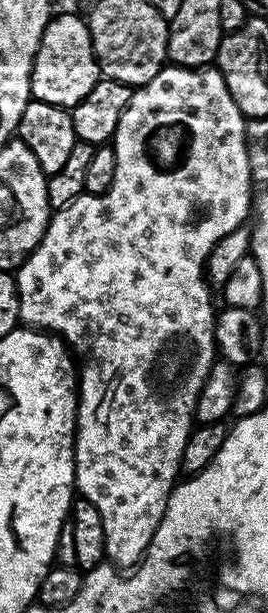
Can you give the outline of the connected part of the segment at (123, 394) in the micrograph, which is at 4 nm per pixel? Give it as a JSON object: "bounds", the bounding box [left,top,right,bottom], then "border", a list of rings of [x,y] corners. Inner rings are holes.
{"bounds":[16,65,252,569],"border":[[[167,65],[163,67],[160,73],[156,73],[156,77],[152,77],[152,81],[148,81],[143,87],[137,88],[131,94],[128,105],[124,109],[124,113],[120,117],[120,125],[116,129],[112,146],[116,153],[116,173],[112,177],[112,185],[102,195],[87,195],[85,193],[73,199],[66,207],[59,207],[51,214],[50,223],[46,226],[46,231],[42,234],[42,240],[38,242],[38,247],[28,256],[17,268],[16,278],[18,280],[18,296],[20,297],[20,320],[25,326],[35,328],[39,331],[45,331],[52,335],[61,335],[67,348],[72,349],[76,356],[77,366],[80,368],[78,376],[78,430],[74,433],[74,485],[77,494],[83,499],[92,501],[92,505],[96,505],[96,509],[100,512],[100,521],[104,521],[104,545],[106,546],[106,559],[113,566],[119,569],[133,569],[146,555],[148,545],[152,545],[152,537],[156,533],[156,529],[160,525],[160,521],[166,512],[168,505],[168,497],[170,492],[176,486],[176,480],[182,471],[182,454],[184,453],[184,441],[188,441],[190,432],[196,426],[194,410],[196,409],[196,401],[200,397],[200,389],[204,385],[204,381],[210,372],[210,366],[216,362],[216,348],[214,345],[214,320],[216,318],[216,306],[210,300],[212,288],[206,282],[206,258],[210,255],[210,251],[216,245],[216,241],[220,241],[220,237],[224,237],[228,233],[232,233],[232,229],[243,226],[247,222],[248,216],[252,211],[252,184],[250,181],[250,166],[248,165],[248,149],[246,148],[246,116],[240,113],[240,109],[236,109],[236,101],[232,101],[232,93],[228,93],[228,85],[224,85],[224,77],[218,71],[217,66],[208,67],[175,67]],[[182,127],[186,130],[186,148],[182,151]],[[206,207],[206,231],[190,231],[190,222],[193,221],[194,215],[198,215]]]}

